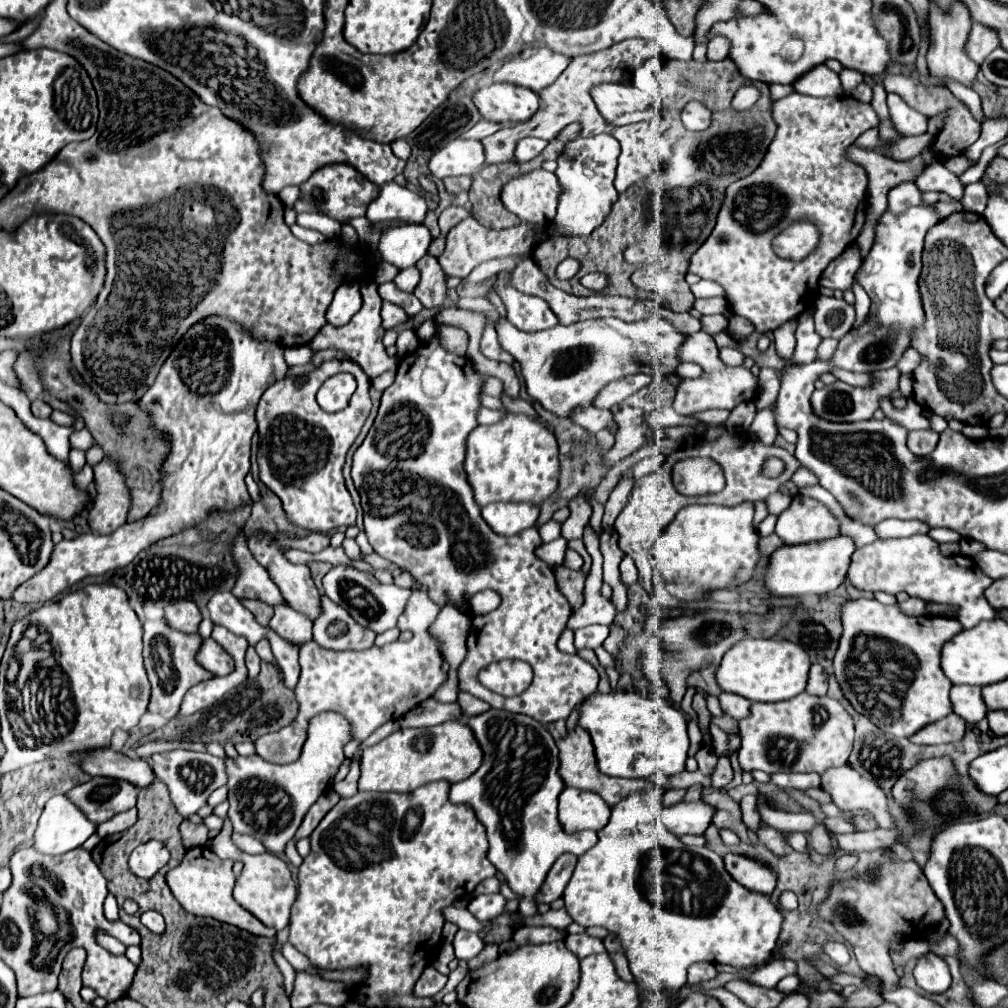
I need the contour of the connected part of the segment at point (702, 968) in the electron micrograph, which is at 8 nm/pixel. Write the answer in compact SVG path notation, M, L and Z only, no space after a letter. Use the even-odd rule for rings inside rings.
M698 962L698 964L692 964L692 966L688 968L687 984L700 984L700 982L713 979L716 975L717 970L713 963Z

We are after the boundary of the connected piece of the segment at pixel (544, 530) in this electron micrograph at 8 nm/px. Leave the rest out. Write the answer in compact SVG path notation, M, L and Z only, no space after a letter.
M548 520L548 522L542 524L538 530L540 530L540 536L542 536L544 542L552 542L552 540L560 538L560 528L562 528L560 522L556 522L556 520Z

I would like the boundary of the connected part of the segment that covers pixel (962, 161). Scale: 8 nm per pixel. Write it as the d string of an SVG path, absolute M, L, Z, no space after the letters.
M960 154L960 156L956 156L956 158L948 158L948 160L944 160L944 164L948 166L948 170L952 170L954 174L962 174L964 170L968 170L971 166L975 165L977 161L970 161L964 154Z

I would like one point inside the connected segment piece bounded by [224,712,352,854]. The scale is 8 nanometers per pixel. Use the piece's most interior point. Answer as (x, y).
(267, 800)

